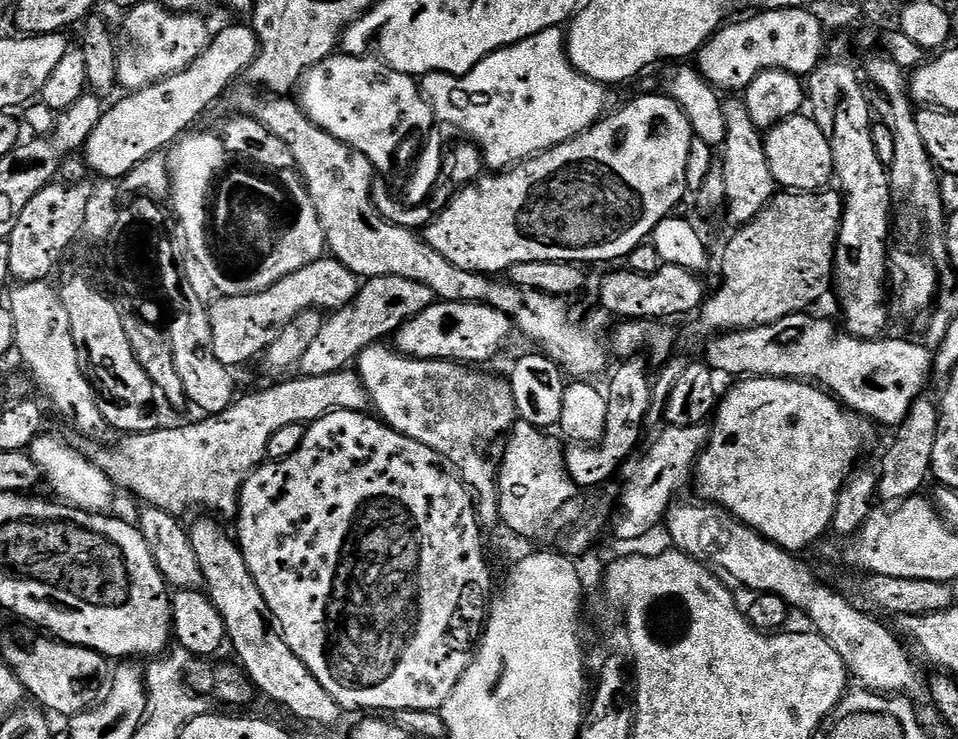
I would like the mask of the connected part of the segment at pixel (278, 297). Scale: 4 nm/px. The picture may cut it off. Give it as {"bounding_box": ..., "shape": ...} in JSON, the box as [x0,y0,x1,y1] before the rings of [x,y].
{"bounding_box":[210,258,361,370],"shape":[[[323,258],[286,275],[260,293],[222,297],[210,308],[213,346],[218,362],[236,370],[239,364],[248,364],[255,356],[263,357],[274,338],[278,338],[278,334],[282,334],[284,327],[298,318],[298,314],[313,310],[323,310],[328,314],[336,312],[339,308],[345,308],[360,293],[361,287],[361,277],[355,276],[341,260]]]}

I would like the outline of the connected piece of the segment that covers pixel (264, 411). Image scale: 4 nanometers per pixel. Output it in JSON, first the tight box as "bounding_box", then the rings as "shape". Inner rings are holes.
{"bounding_box":[94,370,370,518],"shape":[[[345,370],[342,372],[335,372],[334,374],[322,374],[321,376],[306,376],[303,374],[297,375],[297,380],[284,380],[281,384],[276,384],[273,388],[264,388],[261,392],[252,392],[249,396],[241,395],[239,399],[233,402],[226,410],[222,410],[222,414],[214,414],[213,416],[204,416],[200,418],[197,424],[184,424],[181,428],[164,428],[164,426],[157,427],[155,432],[137,432],[135,434],[128,434],[123,437],[121,444],[116,444],[113,448],[100,448],[94,453],[96,465],[109,476],[116,485],[117,489],[128,492],[133,492],[138,499],[149,508],[157,508],[163,512],[168,512],[170,515],[177,518],[184,518],[187,512],[192,512],[195,508],[205,508],[205,513],[215,514],[217,517],[228,518],[235,517],[240,507],[240,491],[246,482],[248,475],[259,468],[261,464],[268,460],[268,447],[270,446],[270,438],[274,434],[278,434],[278,430],[282,430],[282,426],[290,426],[291,424],[303,424],[305,426],[312,424],[318,418],[322,418],[327,412],[362,412],[367,413],[370,408],[370,401],[368,398],[368,391],[364,389],[364,383],[360,381],[359,375],[355,371]]]}

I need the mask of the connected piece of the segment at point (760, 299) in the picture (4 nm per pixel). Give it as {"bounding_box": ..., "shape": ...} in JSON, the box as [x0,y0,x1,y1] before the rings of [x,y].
{"bounding_box":[695,189,843,334],"shape":[[[825,189],[819,192],[780,192],[772,197],[769,204],[766,205],[758,215],[751,220],[749,224],[739,225],[735,229],[736,233],[728,240],[728,245],[724,248],[724,257],[720,260],[720,272],[724,275],[724,281],[720,284],[720,289],[716,293],[709,295],[704,303],[698,309],[698,315],[695,317],[696,328],[700,332],[708,332],[707,334],[719,334],[721,332],[737,332],[738,330],[746,330],[747,328],[757,328],[758,326],[766,326],[778,322],[787,316],[795,316],[803,313],[811,304],[816,304],[823,298],[827,292],[830,292],[830,285],[834,280],[834,265],[836,263],[836,239],[840,233],[840,223],[842,222],[843,212],[843,195],[833,189]]]}

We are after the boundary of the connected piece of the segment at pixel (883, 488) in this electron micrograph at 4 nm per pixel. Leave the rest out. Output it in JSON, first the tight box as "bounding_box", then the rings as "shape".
{"bounding_box":[878,398,940,502],"shape":[[[921,398],[912,403],[912,409],[903,424],[895,429],[896,437],[884,452],[884,461],[878,467],[878,496],[881,501],[899,502],[921,491],[924,479],[932,470],[932,455],[936,441],[936,427],[940,425],[940,409],[937,401]]]}

